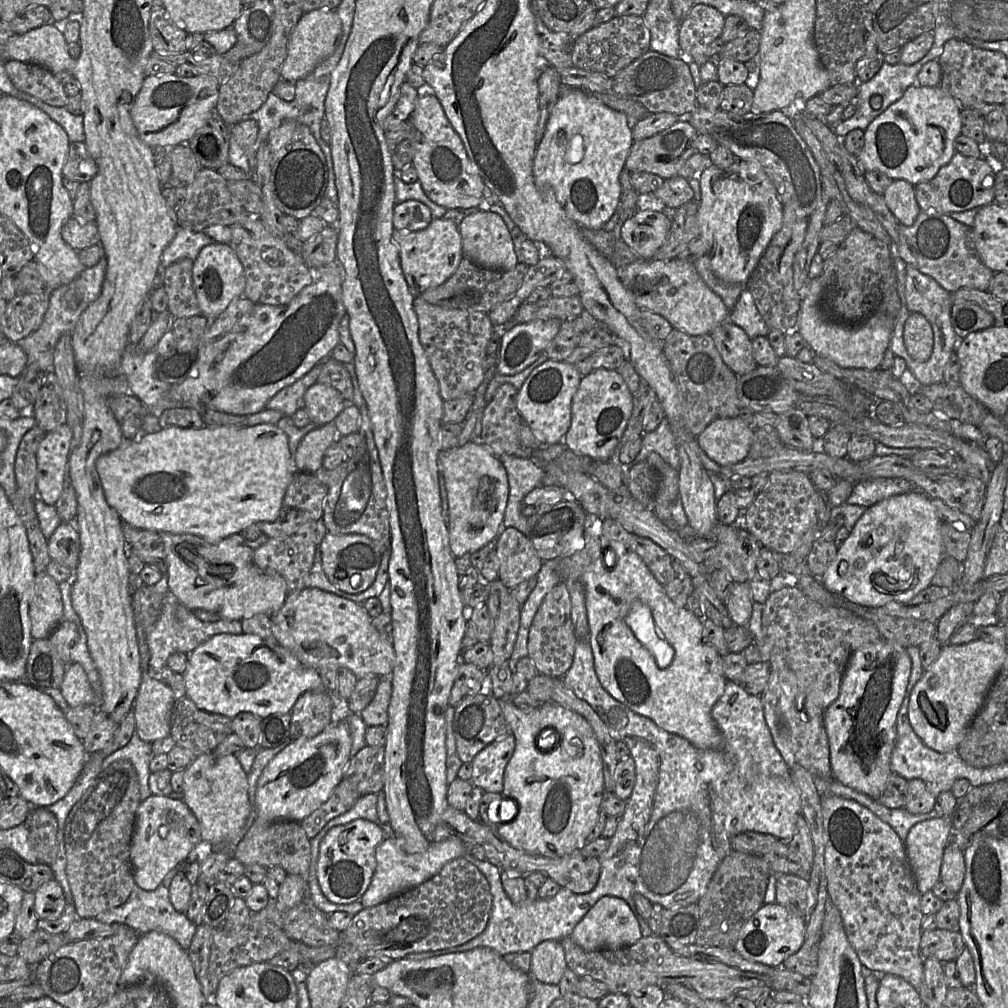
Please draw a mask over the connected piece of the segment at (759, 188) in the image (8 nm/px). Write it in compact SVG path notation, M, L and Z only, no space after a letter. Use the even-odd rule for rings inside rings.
M737 160L726 170L715 165L706 168L700 175L700 188L699 237L708 245L711 267L723 282L744 285L782 225L783 204L775 185L757 164Z

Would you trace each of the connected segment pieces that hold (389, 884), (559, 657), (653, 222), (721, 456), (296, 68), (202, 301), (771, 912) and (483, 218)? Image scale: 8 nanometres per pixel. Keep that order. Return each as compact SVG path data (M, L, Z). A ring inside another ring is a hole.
M394 835L386 836L376 848L376 869L371 883L362 895L360 902L364 908L381 904L429 880L436 875L445 864L457 858L464 858L468 851L469 846L458 836L452 835L441 842L433 841L428 849L422 853L407 854Z
M560 581L546 595L533 619L528 636L527 657L532 660L540 675L562 678L573 663L579 639L575 634L571 608L567 582Z
M638 211L620 228L620 237L641 259L650 260L665 242L671 219L663 211Z
M739 416L716 419L696 437L700 448L720 466L746 459L752 439L753 429Z
M313 10L304 13L290 36L287 56L280 71L281 79L296 82L308 76L320 62L334 53L341 34L342 24L335 10Z
M214 242L203 247L194 260L192 271L193 288L202 315L209 321L219 317L245 290L245 272L242 263L228 244Z
M764 903L742 926L733 949L748 961L781 967L785 959L801 948L806 938L805 931L803 916L782 905Z
M479 211L466 216L459 224L463 255L475 264L507 271L519 262L510 231L501 216Z

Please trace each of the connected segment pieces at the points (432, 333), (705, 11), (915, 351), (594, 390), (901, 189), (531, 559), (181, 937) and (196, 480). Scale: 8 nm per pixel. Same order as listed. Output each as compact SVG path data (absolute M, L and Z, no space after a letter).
M421 294L414 300L414 310L419 324L419 340L430 366L439 383L440 396L444 401L456 399L465 394L474 394L483 381L485 372L481 368L486 357L486 347L493 332L488 314L463 309L448 309L426 302Z
M694 4L679 25L679 46L691 56L694 63L702 66L710 58L707 47L719 38L724 27L725 17L711 6Z
M921 313L909 314L904 324L903 339L908 354L914 360L925 362L931 357L934 344L933 330Z
M600 368L582 376L571 405L571 424L562 439L568 450L595 461L612 458L632 413L632 394L616 370Z
M893 180L882 196L900 224L911 226L915 223L921 209L911 183L905 180Z
M502 528L492 544L499 560L498 579L509 589L536 576L541 570L544 561L530 538L518 529Z
M179 865L168 872L162 883L154 891L146 891L134 885L128 900L123 905L108 909L97 915L95 919L105 924L125 924L139 935L150 931L165 933L174 938L184 950L188 951L196 934L197 926L184 913L176 911L170 901L170 885L178 871Z
M207 425L202 428L169 427L123 444L96 461L109 506L123 523L157 533L192 534L216 544L259 522L272 522L280 512L291 481L294 460L288 437L276 425L246 427Z

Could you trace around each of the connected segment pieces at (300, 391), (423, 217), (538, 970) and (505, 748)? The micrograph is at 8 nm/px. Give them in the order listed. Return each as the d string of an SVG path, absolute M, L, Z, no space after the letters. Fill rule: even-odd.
M321 364L314 366L294 384L285 387L273 396L265 408L280 411L284 416L292 416L297 410L304 408L304 394L317 382L320 371Z
M407 200L394 207L394 230L420 231L432 222L430 209L420 201Z
M547 940L532 951L531 975L546 984L559 984L567 969L565 952L559 940Z
M509 732L482 749L470 763L473 786L485 792L501 793L504 771L515 749L515 737Z

